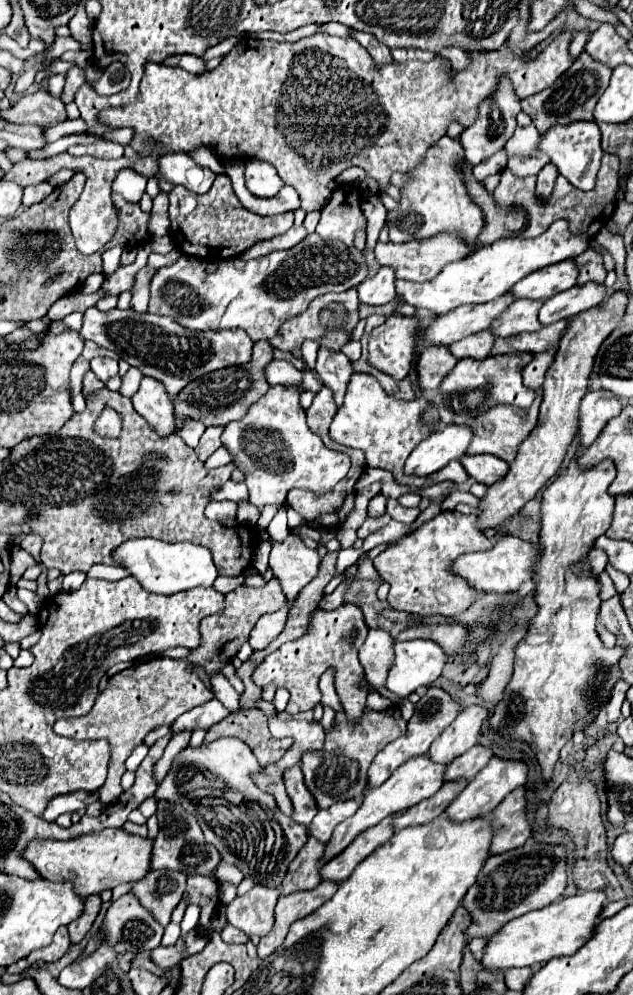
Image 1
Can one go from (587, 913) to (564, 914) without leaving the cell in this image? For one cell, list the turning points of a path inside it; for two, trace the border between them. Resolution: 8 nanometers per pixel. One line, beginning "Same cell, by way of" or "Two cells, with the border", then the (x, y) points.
Same cell, by way of (576, 910)

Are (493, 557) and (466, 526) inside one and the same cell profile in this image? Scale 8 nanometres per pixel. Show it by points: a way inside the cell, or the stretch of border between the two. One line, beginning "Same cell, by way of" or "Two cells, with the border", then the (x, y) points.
Two cells, with the border (449, 567), (453, 561), (456, 561), (456, 558), (464, 554), (488, 550), (500, 538), (503, 538), (503, 535)

